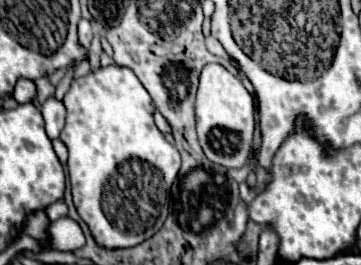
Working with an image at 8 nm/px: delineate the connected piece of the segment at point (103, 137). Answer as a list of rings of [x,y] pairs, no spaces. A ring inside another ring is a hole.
[[[110,65],[74,79],[64,105],[68,115],[60,139],[68,147],[72,201],[80,219],[104,249],[140,245],[164,225],[170,187],[180,169],[180,153],[154,125],[148,91],[130,69]],[[138,159],[148,159],[148,163]]]

